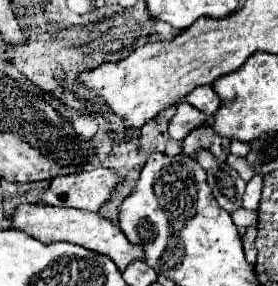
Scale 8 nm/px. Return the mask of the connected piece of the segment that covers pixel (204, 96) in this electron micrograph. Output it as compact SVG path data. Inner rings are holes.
M202 85L202 87L196 87L192 93L188 93L186 101L190 105L194 105L196 109L204 111L208 117L212 117L218 107L220 107L220 97L216 95L216 91L212 89L212 85Z

